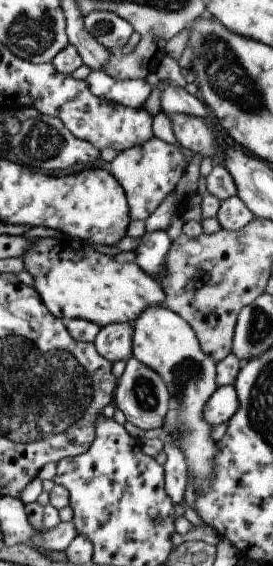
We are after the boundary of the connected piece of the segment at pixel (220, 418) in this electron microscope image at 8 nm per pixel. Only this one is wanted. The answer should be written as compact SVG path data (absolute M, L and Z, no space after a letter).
M233 385L218 386L206 400L202 417L210 426L226 423L239 406Z

